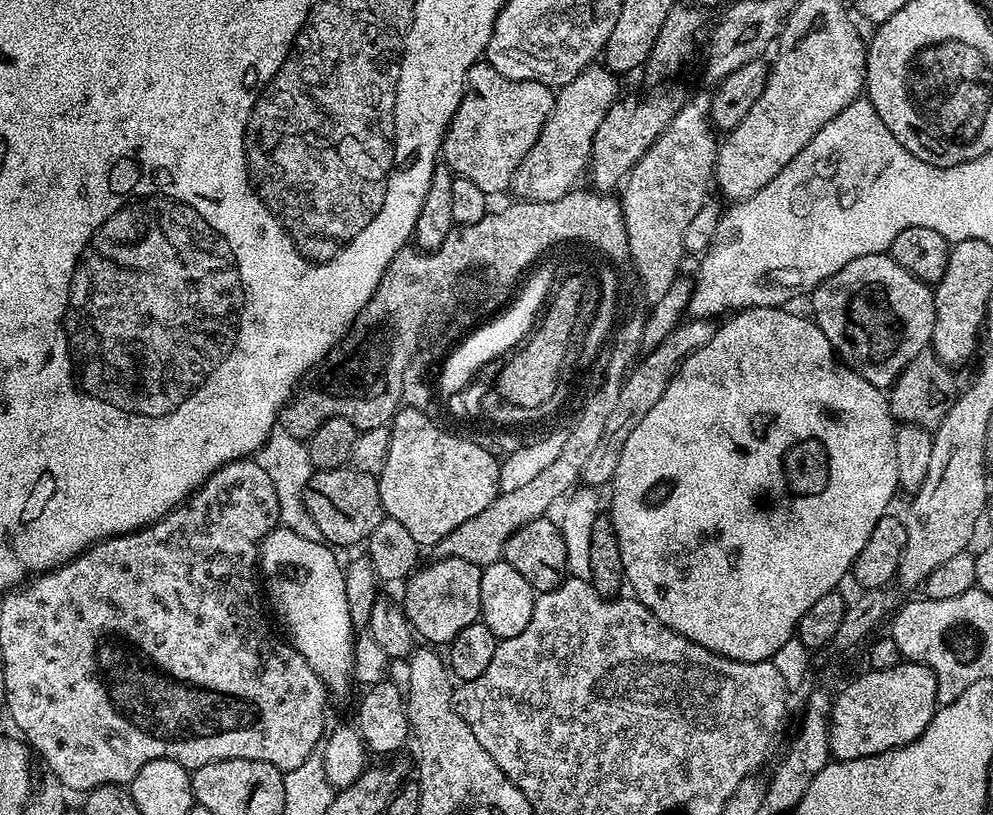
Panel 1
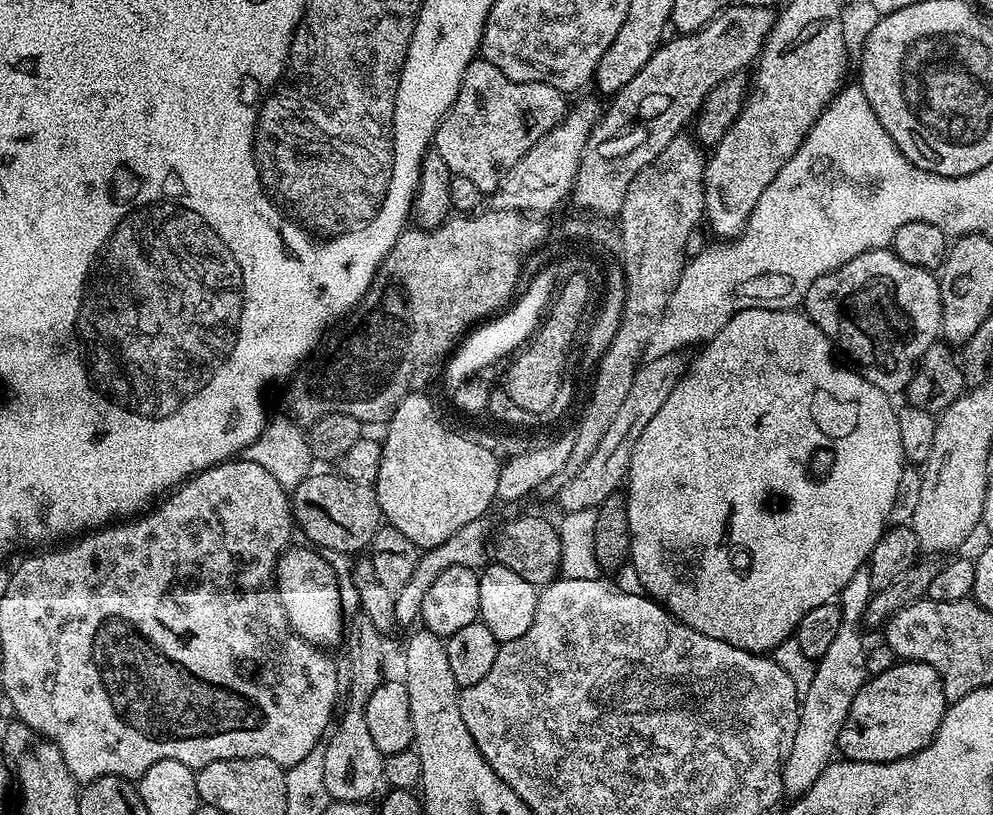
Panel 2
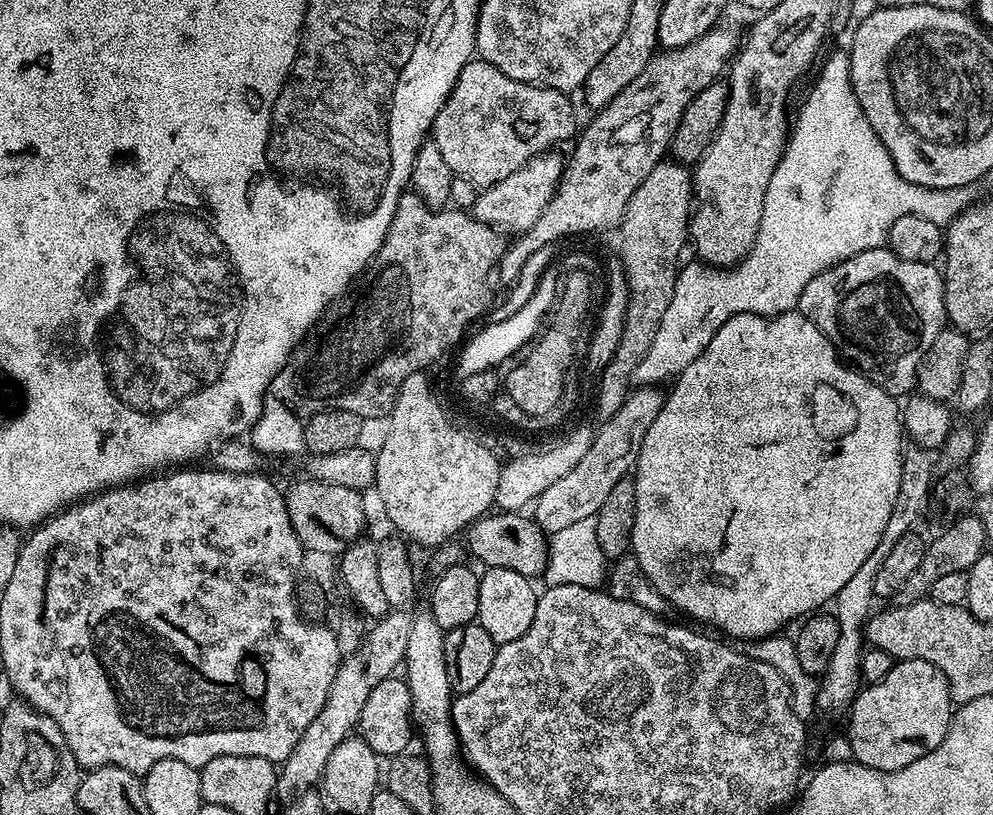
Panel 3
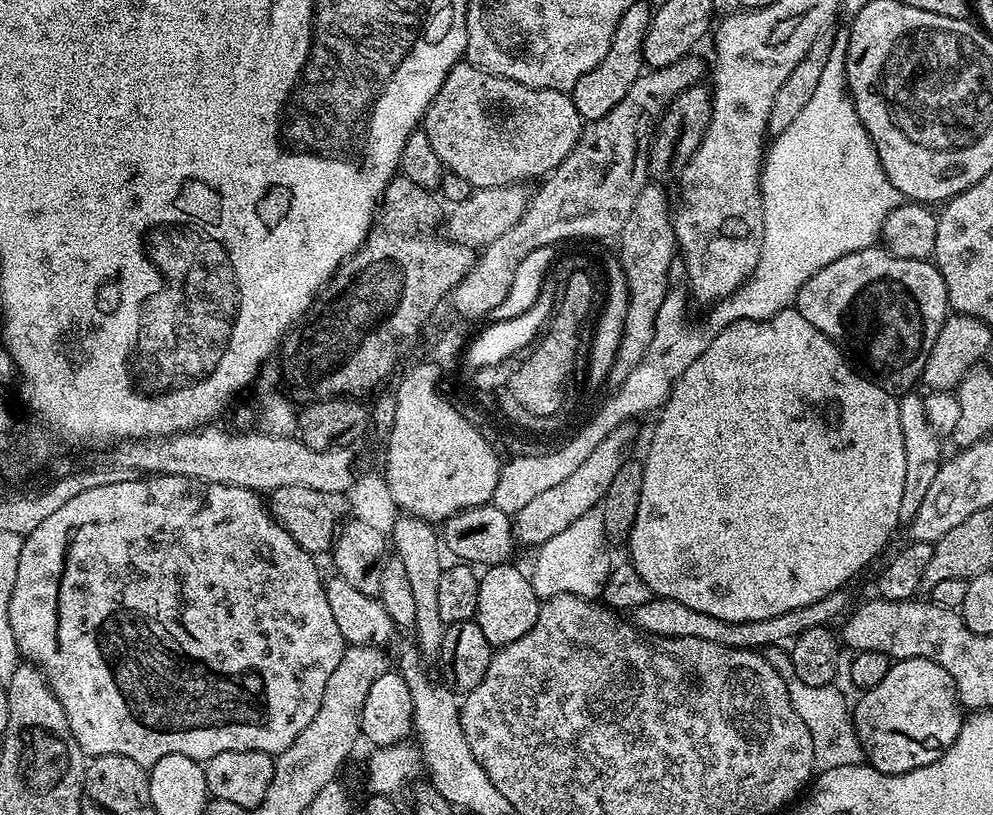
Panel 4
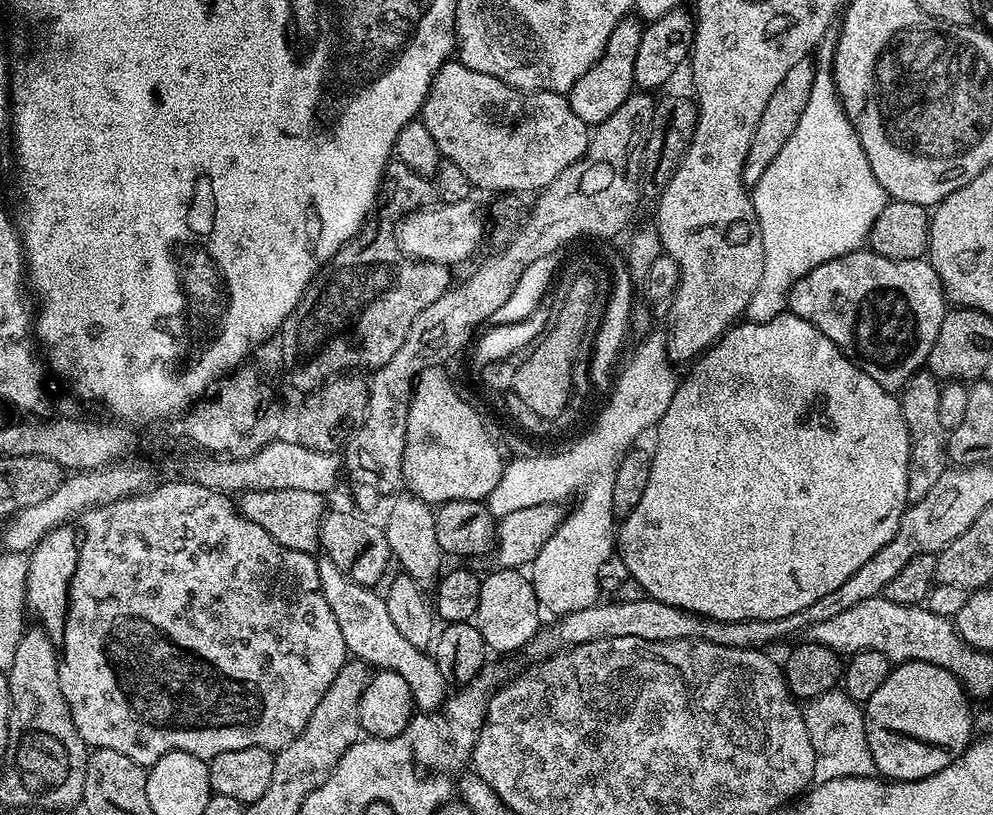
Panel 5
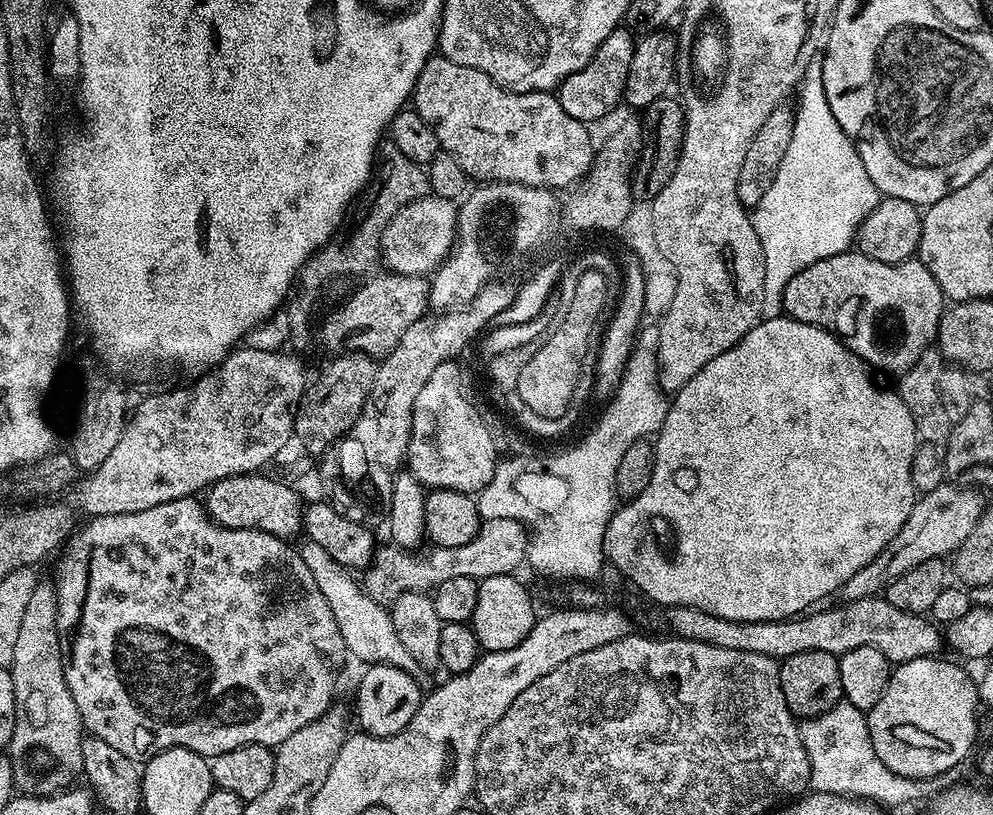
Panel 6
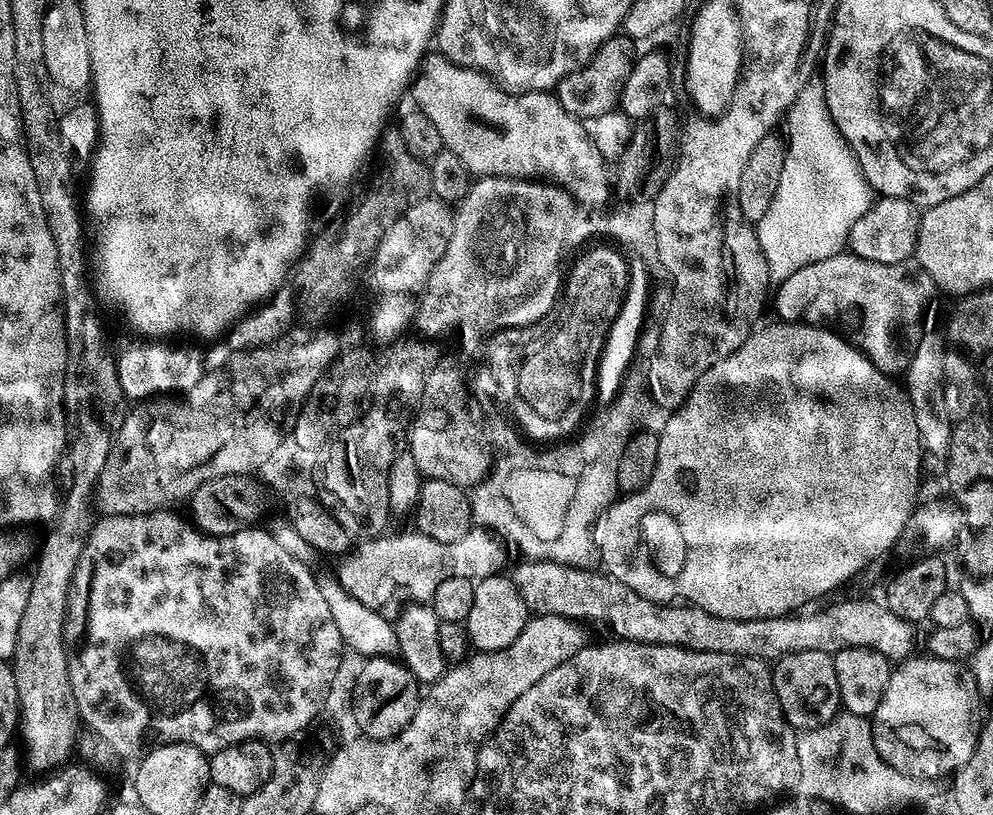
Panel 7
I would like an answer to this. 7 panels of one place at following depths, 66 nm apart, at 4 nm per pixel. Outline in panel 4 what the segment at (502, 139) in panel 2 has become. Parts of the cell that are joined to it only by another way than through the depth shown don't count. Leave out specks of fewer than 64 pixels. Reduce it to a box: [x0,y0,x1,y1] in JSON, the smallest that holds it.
[422,62,582,189]

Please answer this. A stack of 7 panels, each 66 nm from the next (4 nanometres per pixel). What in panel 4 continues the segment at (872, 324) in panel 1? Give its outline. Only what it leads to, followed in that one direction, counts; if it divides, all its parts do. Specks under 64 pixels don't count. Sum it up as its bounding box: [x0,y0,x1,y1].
[794,246,950,394]

